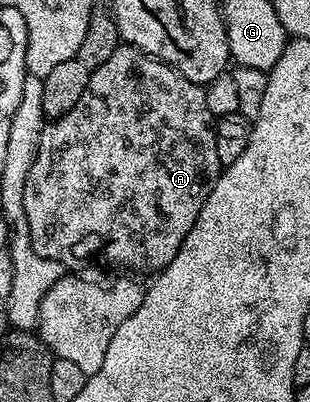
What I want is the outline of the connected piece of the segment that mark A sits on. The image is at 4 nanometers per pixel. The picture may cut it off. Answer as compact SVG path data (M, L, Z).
M120 45L114 50L112 57L108 57L108 61L104 61L104 65L100 65L100 69L92 73L84 93L80 93L80 101L76 101L70 111L47 123L50 124L43 129L42 136L37 136L32 169L28 173L28 181L24 181L24 217L30 234L30 248L54 265L78 263L97 251L102 251L108 262L115 263L118 267L131 267L134 271L157 273L169 265L172 257L176 257L184 237L188 237L188 233L196 225L200 209L204 209L204 201L208 201L208 193L212 193L214 182L223 170L221 161L216 157L214 123L206 107L205 90L199 84L185 79L170 64L153 59L137 47Z

